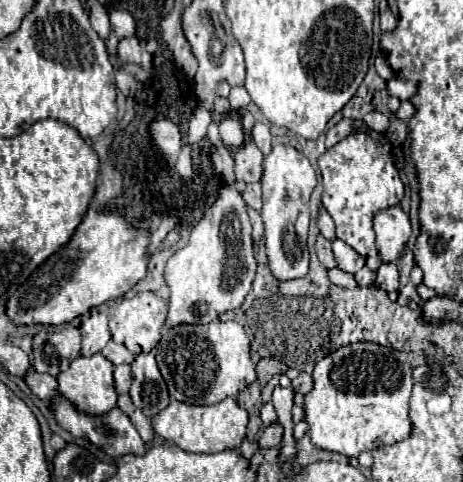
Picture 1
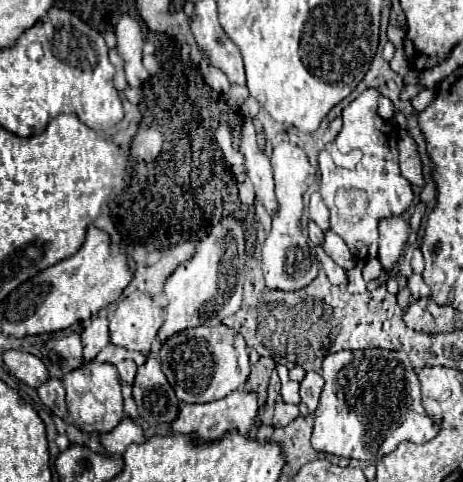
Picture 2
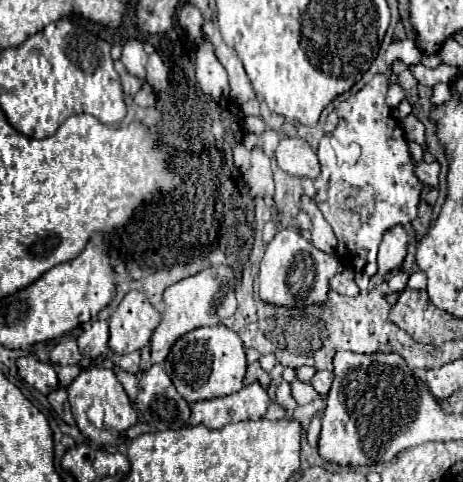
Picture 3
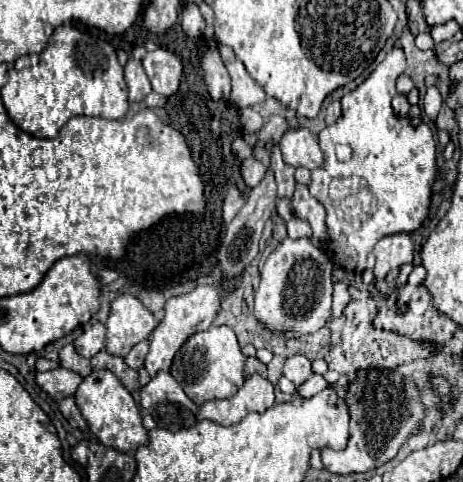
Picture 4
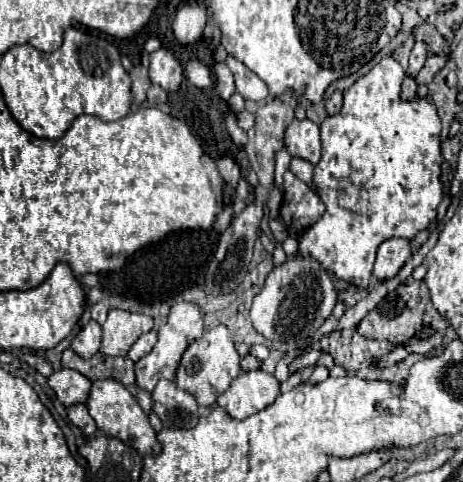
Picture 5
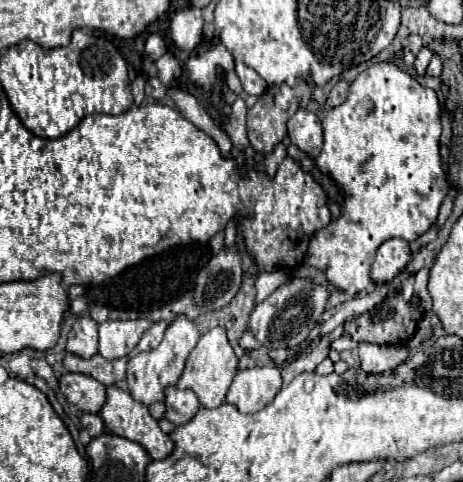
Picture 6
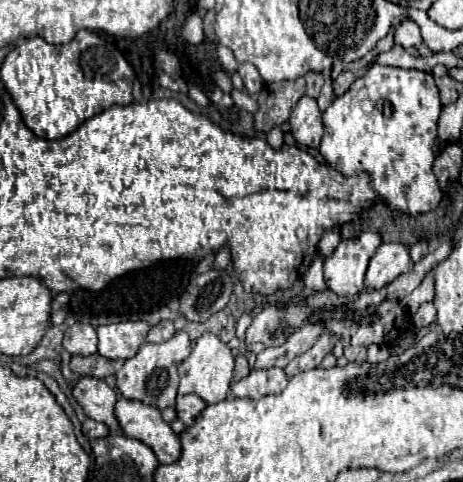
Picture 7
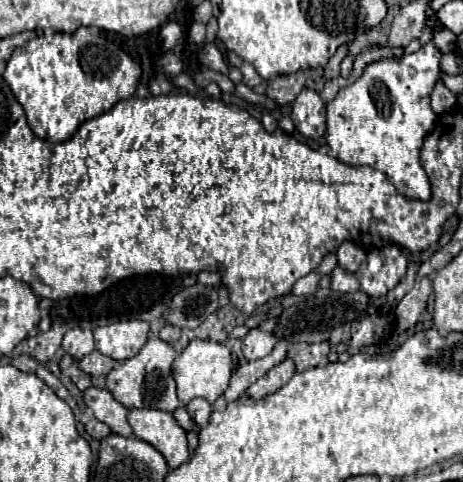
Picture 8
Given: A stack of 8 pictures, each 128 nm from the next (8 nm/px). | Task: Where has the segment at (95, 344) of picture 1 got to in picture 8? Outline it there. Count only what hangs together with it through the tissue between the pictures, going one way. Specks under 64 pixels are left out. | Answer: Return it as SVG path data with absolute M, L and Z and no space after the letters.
M72 328L66 332L62 348L76 360L82 356L90 354L94 350L94 336L92 330L82 330L82 328Z

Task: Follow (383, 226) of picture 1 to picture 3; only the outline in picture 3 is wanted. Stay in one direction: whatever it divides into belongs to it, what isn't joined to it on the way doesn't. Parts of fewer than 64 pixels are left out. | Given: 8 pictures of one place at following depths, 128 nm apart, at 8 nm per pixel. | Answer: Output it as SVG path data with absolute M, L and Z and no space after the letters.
M394 226L384 232L380 252L378 252L378 274L388 274L390 270L398 268L406 256L408 248L408 234L404 226Z

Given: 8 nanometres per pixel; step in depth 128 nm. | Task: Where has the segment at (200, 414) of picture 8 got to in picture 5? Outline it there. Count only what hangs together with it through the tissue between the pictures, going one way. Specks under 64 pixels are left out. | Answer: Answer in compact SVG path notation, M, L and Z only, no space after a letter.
M160 380L152 392L152 410L162 420L164 428L194 428L200 412L192 394L180 390L174 380Z

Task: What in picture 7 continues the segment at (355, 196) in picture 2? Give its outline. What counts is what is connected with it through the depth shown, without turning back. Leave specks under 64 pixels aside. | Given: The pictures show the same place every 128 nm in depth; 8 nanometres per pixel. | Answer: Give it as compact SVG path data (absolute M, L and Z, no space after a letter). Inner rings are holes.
M372 64L362 78L356 78L346 94L334 98L334 102L324 110L322 122L326 132L320 144L320 154L328 166L344 176L358 176L366 172L370 176L372 190L390 210L400 214L404 212L408 216L432 212L442 200L442 188L432 170L436 160L432 146L438 136L436 124L440 110L440 94L430 72ZM360 232L356 238L342 240L324 260L324 282L338 296L356 296L366 288L364 276L368 262L382 244L378 232Z

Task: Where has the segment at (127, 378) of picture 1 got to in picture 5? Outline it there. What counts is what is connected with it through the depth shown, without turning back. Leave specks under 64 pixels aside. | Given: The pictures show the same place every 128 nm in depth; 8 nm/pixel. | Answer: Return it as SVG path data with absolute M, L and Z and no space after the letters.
M150 330L150 332L146 332L146 334L142 334L138 340L136 340L136 344L130 348L130 352L128 352L128 358L132 360L132 362L138 362L142 356L146 356L152 348L154 348L154 344L156 344L156 330Z

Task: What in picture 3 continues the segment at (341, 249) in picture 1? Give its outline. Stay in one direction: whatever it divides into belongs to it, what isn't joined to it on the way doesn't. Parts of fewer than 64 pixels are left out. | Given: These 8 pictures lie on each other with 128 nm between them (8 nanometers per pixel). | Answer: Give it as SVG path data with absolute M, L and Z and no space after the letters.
M304 196L302 198L302 210L308 212L310 218L312 218L312 222L314 222L314 228L312 228L312 244L318 250L322 250L322 252L326 252L330 256L336 256L336 236L334 236L330 224L322 218L318 206L308 196Z

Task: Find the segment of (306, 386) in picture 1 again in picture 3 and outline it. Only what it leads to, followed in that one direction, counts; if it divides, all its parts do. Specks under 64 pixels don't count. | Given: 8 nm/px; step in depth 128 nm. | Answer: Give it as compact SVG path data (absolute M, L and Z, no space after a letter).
M316 372L310 380L310 386L318 392L318 398L324 398L332 384L332 372Z

